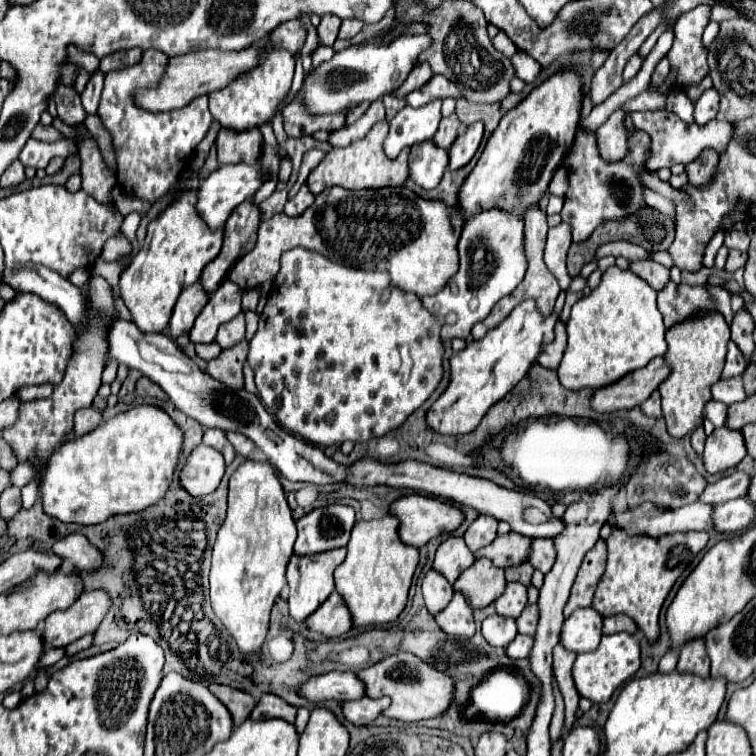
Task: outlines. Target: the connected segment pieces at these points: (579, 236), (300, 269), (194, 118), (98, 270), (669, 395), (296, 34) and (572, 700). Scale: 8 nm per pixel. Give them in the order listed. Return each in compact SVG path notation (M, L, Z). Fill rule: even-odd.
M582 133L576 135L576 149L570 153L570 189L564 197L564 209L560 213L562 221L570 225L572 229L572 241L580 243L586 241L592 231L610 219L626 217L634 211L638 211L644 205L642 199L642 185L636 177L636 167L644 167L648 153L650 153L650 137L646 133L630 133L630 151L628 157L620 163L604 163L596 151L596 137L594 133Z
M294 247L282 255L280 273L272 283L268 303L260 315L258 331L256 331L254 339L250 341L248 365L254 369L258 395L260 395L260 401L264 403L264 407L268 409L268 413L272 413L286 431L290 431L314 445L326 447L326 445L334 445L334 443L340 445L348 439L350 441L370 441L374 437L384 437L386 433L398 429L434 393L434 389L442 381L442 375L444 375L442 355L444 355L444 345L440 341L440 319L424 309L424 305L420 303L420 297L416 297L414 293L400 291L398 287L392 287L392 279L390 279L388 271L360 271L360 269L344 267L344 265L338 265L338 263L326 259L324 255L320 255L316 251L308 251L304 247ZM384 289L392 291L392 297L390 297L392 301L382 301Z
M156 49L144 51L144 57L138 65L110 71L106 75L102 101L98 107L98 115L112 135L114 149L118 155L118 185L132 197L146 199L150 203L164 197L172 185L178 181L180 171L190 161L196 145L204 139L212 115L208 111L208 97L198 97L190 105L182 109L172 109L164 113L150 113L138 109L132 101L132 91L142 87L156 87L160 77L164 75L164 67L168 57Z
M102 258L97 259L92 265L92 273L95 275L100 275L104 277L112 289L115 292L118 292L118 283L120 275L123 270L129 265L130 260L127 264L122 265L121 263L115 262L106 262Z
M712 313L708 317L696 317L674 325L666 331L666 363L670 365L670 377L660 385L662 395L662 413L666 419L668 433L676 439L682 439L694 433L704 421L704 407L712 399L710 387L720 379L726 345L730 341L730 327L726 325L720 313Z
M294 19L294 21L286 21L280 27L276 27L270 37L272 43L282 45L284 49L288 49L290 53L298 53L306 41L306 27L302 25L302 21Z
M556 645L554 649L554 677L558 681L558 687L560 687L560 693L564 697L564 705L566 705L566 711L564 711L564 733L568 733L572 727L574 727L574 721L576 721L576 711L578 711L578 693L576 693L576 687L574 687L574 681L572 681L572 663L574 663L576 655L572 651L566 651L564 647Z

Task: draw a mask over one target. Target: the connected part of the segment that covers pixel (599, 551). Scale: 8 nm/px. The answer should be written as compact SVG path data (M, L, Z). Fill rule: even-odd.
M600 539L586 553L586 557L584 557L584 561L580 565L578 577L574 581L570 599L568 599L566 609L564 609L564 617L570 617L574 609L590 607L594 591L596 591L596 585L598 585L598 581L600 581L600 577L604 573L604 567L606 567L606 543Z

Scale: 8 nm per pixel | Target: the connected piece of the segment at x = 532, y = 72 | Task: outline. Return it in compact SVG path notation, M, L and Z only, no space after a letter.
M518 51L516 55L512 55L510 59L512 59L512 65L514 65L516 77L522 79L522 81L526 81L526 83L532 83L538 77L540 69L542 69L538 61L534 61L530 55L526 55L522 51Z

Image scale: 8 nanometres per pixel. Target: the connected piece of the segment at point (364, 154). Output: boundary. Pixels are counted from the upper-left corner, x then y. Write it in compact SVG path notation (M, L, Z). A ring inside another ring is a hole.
M380 121L372 127L372 131L358 139L352 141L348 147L344 149L332 149L322 161L320 165L310 173L308 177L308 189L318 195L322 193L322 189L340 185L348 191L360 191L360 189L382 189L382 187L400 187L406 183L408 179L408 153L410 149L404 149L398 159L388 159L382 151L382 143L388 135L388 123Z

